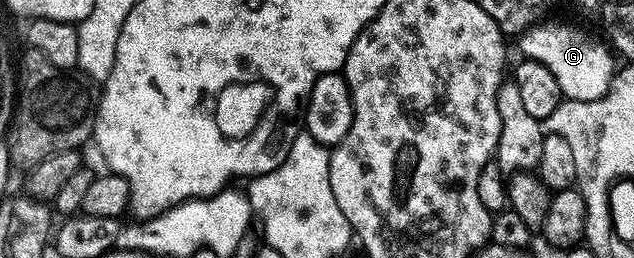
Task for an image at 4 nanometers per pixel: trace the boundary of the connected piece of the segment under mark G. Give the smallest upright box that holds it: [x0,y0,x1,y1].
[517,22,617,102]

